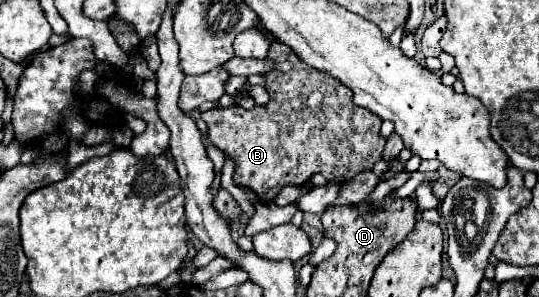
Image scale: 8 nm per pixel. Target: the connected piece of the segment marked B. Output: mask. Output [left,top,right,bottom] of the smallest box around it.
[201,29,385,201]

